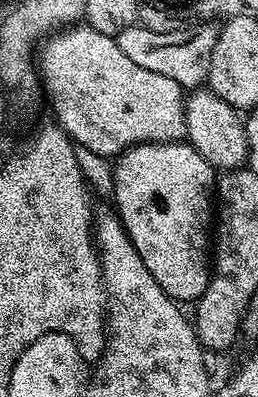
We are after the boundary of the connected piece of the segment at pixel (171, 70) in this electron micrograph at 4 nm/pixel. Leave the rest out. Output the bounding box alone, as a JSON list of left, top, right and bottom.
[114,22,221,90]

